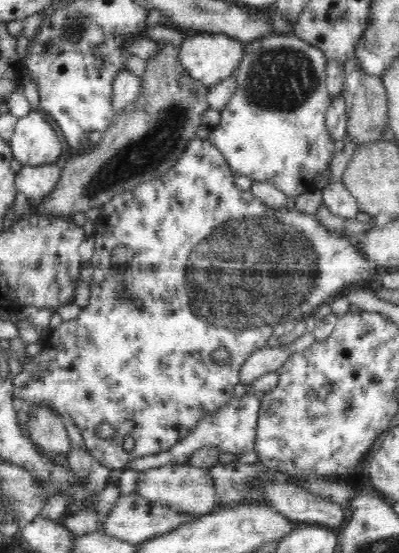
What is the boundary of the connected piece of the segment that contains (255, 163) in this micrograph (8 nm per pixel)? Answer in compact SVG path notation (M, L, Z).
M272 33L270 37L263 37L245 44L243 59L235 72L236 88L229 103L219 111L221 120L217 126L210 129L208 140L224 155L226 163L229 165L234 175L243 175L251 178L255 182L268 182L277 189L285 193L286 197L298 198L301 194L315 190L315 178L319 173L323 173L330 167L330 161L337 151L335 140L331 138L326 126L326 113L331 105L330 94L327 89L327 58L321 49L302 41L290 33Z

